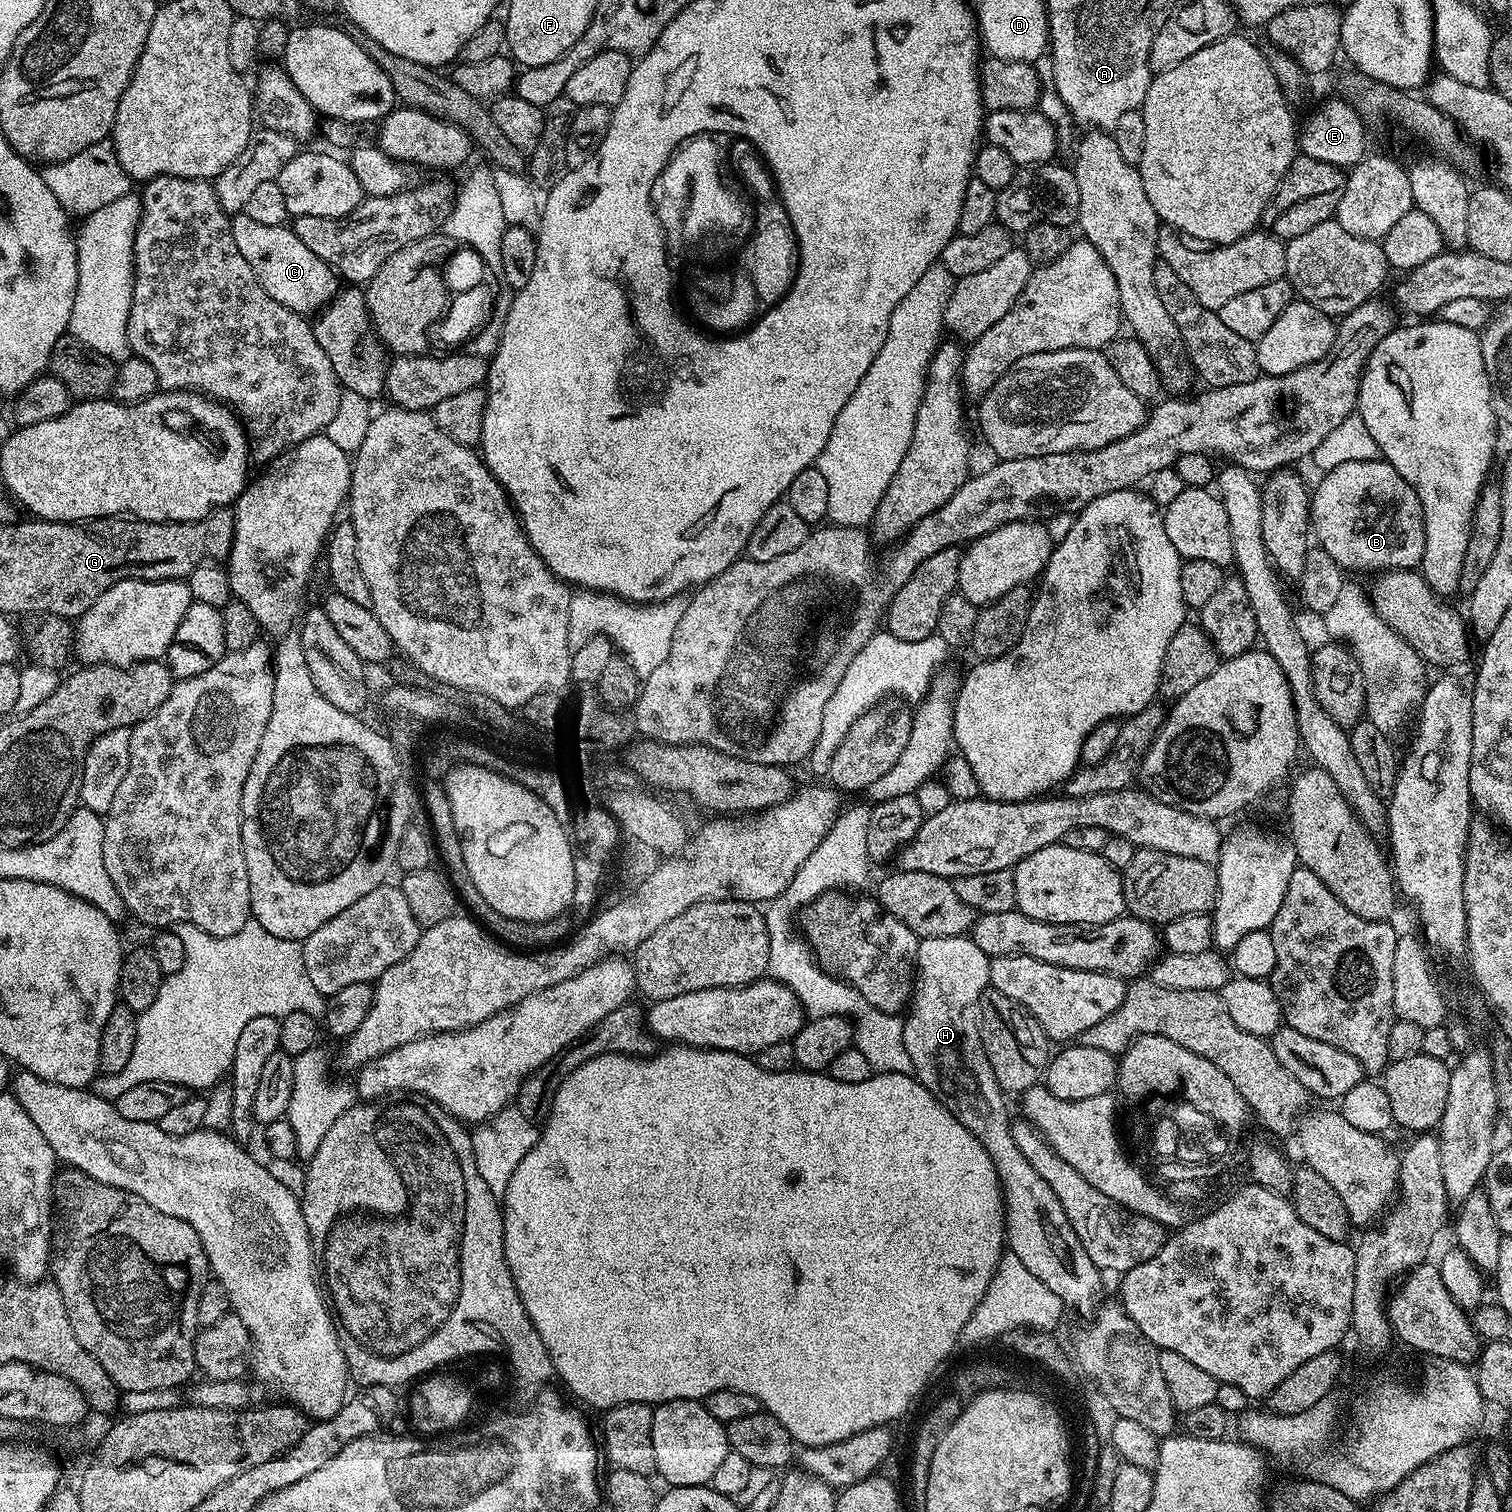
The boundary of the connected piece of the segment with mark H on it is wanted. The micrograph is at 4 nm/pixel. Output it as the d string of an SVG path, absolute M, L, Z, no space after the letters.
M967 935L920 940L916 951L914 991L910 1007L903 1017L906 1050L910 1054L912 1071L920 1084L938 1096L940 1103L952 1111L954 1118L958 1118L958 1122L962 1122L962 1126L966 1126L966 1130L970 1130L978 1138L978 1142L982 1142L986 1154L990 1154L1004 1195L1004 1235L1007 1251L1015 1254L1021 1260L1022 1266L1030 1270L1030 1274L1046 1282L1046 1286L1050 1286L1050 1290L1054 1290L1054 1294L1058 1294L1058 1298L1064 1301L1067 1309L1074 1308L1086 1318L1101 1303L1101 1269L1096 1268L1094 1262L1090 1262L1090 1254L1082 1250L1082 1242L1078 1242L1078 1234L1074 1234L1070 1218L1066 1218L1066 1210L1062 1210L1062 1202L1058 1202L1054 1190L1050 1190L1049 1184L1037 1174L1034 1166L1030 1166L1030 1162L1022 1158L1022 1150L1014 1146L1010 1115L1008 1116L1008 1108L1004 1105L1006 1094L998 1086L998 1078L994 1078L994 1070L990 1070L990 1062L982 1046L978 1009L980 996L990 984L989 963L990 958L982 954L982 950L978 950L978 946L974 946L974 942Z

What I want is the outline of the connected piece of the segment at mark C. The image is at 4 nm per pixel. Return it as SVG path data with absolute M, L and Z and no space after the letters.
M243 214L233 215L231 222L238 251L242 253L242 258L246 258L246 262L250 262L250 270L254 270L258 282L262 282L266 294L270 294L274 302L282 302L282 306L301 314L316 314L336 295L336 273L329 264L322 262L322 258L318 258L318 254L313 254L304 245L302 238L298 238L291 227L284 224L265 226Z

